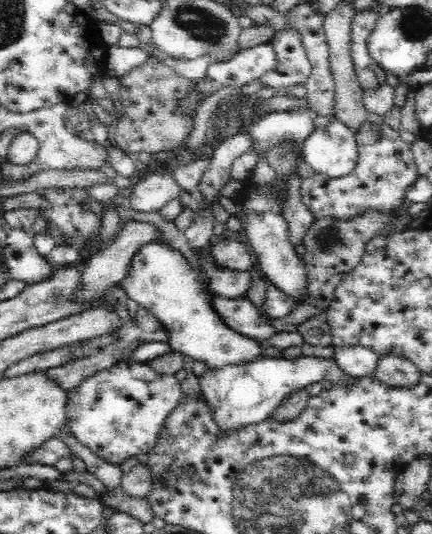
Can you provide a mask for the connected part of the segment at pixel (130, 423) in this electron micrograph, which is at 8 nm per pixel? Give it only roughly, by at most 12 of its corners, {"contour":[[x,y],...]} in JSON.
{"contour":[[121,361],[67,390],[70,434],[118,465],[149,453],[180,381]]}

